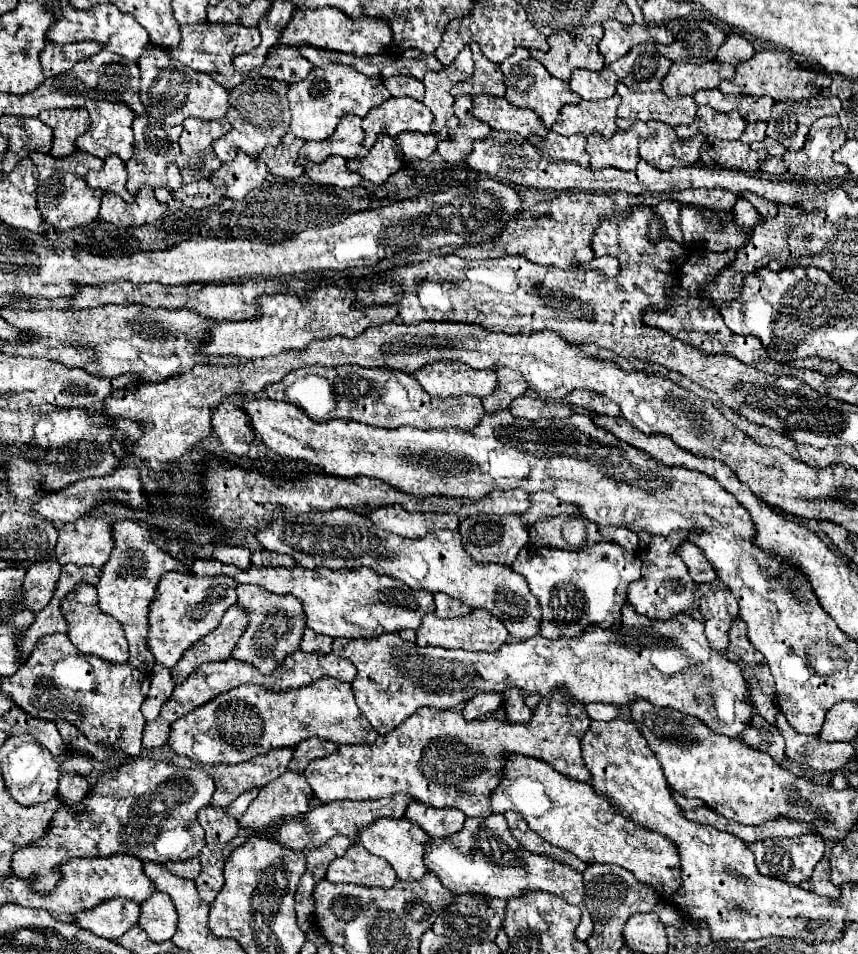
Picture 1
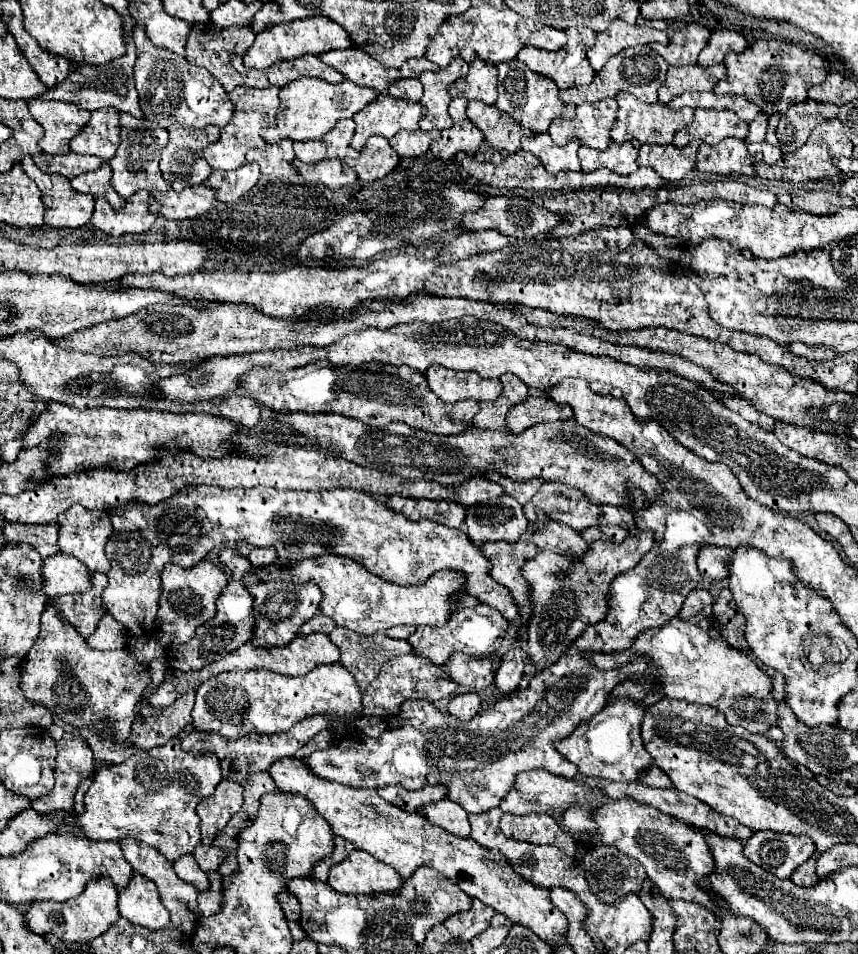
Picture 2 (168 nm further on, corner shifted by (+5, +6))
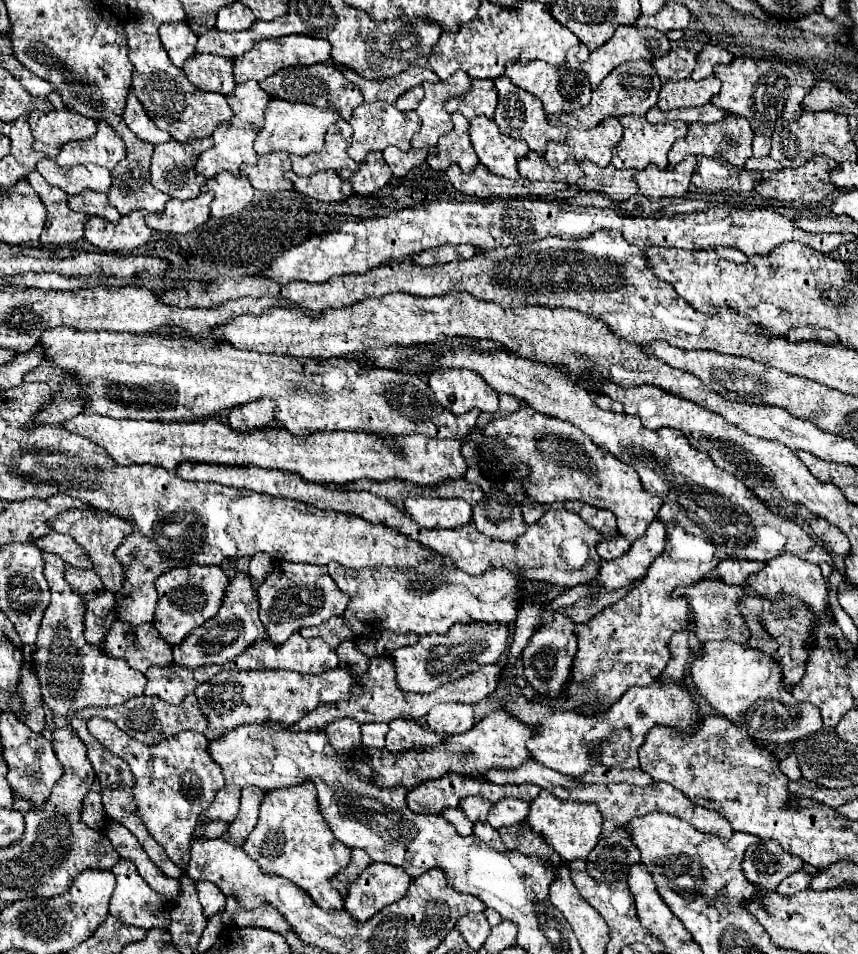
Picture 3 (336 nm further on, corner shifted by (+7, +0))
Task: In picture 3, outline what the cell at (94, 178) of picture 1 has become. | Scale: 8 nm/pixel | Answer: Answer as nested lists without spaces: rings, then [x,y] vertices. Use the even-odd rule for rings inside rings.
[[[82,192],[80,196],[70,196],[68,206],[74,212],[86,212],[86,214],[98,214],[106,218],[108,222],[118,222],[122,216],[116,212],[116,208],[110,206],[106,196],[100,196],[100,192]]]

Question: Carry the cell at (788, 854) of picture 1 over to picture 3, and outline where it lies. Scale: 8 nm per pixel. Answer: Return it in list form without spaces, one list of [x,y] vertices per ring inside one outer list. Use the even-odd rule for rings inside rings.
[[[760,840],[748,848],[742,860],[742,872],[752,882],[766,890],[776,886],[790,874],[802,868],[802,860],[792,856],[776,844],[776,840]]]

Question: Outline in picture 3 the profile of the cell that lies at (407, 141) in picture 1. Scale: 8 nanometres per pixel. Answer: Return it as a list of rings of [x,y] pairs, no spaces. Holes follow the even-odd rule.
[[[388,146],[382,154],[384,154],[388,166],[392,168],[394,176],[404,176],[410,168],[416,168],[426,160],[428,148],[410,148],[408,152],[402,152],[396,146]]]

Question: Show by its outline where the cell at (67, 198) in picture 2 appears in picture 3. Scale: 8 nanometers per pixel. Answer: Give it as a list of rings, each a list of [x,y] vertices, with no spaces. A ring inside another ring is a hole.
[[[34,170],[26,178],[48,210],[46,226],[40,236],[40,242],[44,246],[50,246],[50,244],[62,246],[62,244],[70,244],[70,242],[80,240],[84,236],[84,224],[88,220],[88,214],[72,212],[68,208],[66,192],[56,186],[50,186],[40,172]]]

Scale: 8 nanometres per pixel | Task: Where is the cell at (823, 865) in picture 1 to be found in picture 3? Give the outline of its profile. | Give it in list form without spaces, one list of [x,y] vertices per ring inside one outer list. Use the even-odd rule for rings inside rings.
[[[806,870],[802,872],[796,872],[792,876],[788,876],[786,880],[780,882],[778,886],[778,892],[784,894],[784,896],[790,896],[790,894],[796,894],[796,892],[802,892],[802,890],[808,890],[810,888],[810,874]]]

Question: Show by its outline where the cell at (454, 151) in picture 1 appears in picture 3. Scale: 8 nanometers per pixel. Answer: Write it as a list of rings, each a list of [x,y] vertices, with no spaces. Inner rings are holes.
[[[454,112],[452,114],[452,122],[454,122],[454,128],[450,134],[442,136],[438,140],[438,162],[436,162],[436,170],[446,170],[450,164],[458,164],[462,168],[462,172],[470,174],[476,166],[478,166],[478,160],[476,160],[476,152],[472,148],[472,142],[470,142],[470,136],[468,136],[468,120],[464,116],[460,116],[460,112]]]

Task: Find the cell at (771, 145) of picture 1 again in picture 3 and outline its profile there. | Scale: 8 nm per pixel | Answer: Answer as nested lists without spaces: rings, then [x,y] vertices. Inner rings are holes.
[[[770,156],[761,158],[752,157],[747,160],[745,168],[751,171],[765,172],[765,171],[777,171],[782,169],[782,165],[772,159]]]

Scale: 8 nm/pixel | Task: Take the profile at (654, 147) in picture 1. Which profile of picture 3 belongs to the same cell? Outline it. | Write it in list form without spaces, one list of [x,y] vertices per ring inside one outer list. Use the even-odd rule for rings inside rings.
[[[686,156],[680,164],[668,166],[664,170],[656,170],[654,164],[648,164],[648,168],[638,172],[638,188],[650,200],[656,200],[660,196],[684,196],[696,164],[696,156]]]

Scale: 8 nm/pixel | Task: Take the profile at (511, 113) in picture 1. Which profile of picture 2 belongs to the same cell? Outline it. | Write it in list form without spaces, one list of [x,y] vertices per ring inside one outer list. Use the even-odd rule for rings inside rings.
[[[482,102],[468,104],[468,118],[484,134],[484,140],[498,152],[516,154],[522,138],[532,136],[530,130],[518,126],[508,114],[502,114],[496,106],[482,106]]]

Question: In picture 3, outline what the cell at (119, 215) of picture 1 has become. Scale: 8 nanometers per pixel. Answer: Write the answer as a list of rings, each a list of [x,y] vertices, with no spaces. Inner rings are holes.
[[[136,210],[128,216],[122,216],[116,224],[100,216],[90,216],[86,222],[84,238],[90,244],[108,252],[130,252],[146,244],[152,234],[152,228],[146,226],[144,216],[144,210]]]

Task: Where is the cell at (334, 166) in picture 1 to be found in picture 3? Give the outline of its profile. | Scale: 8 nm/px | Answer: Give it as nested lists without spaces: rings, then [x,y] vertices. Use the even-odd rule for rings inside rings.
[[[336,170],[316,172],[306,178],[292,174],[292,182],[298,192],[320,202],[338,202],[346,200],[352,194],[352,186],[346,180],[342,180]]]

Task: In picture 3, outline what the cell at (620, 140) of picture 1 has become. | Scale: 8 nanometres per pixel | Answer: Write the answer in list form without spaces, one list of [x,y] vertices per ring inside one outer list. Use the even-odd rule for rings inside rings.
[[[582,160],[580,168],[584,170],[584,176],[576,182],[582,190],[596,190],[612,196],[612,200],[622,202],[628,200],[632,194],[636,194],[636,172],[632,168],[628,170],[616,170],[612,164],[606,168],[600,168],[592,164],[590,160]]]

